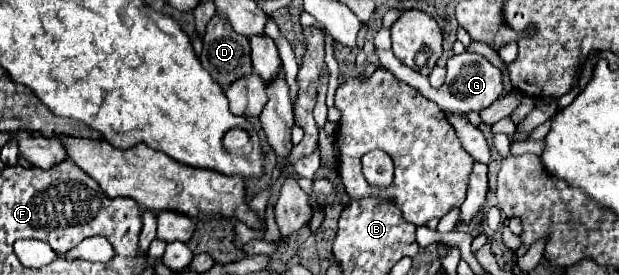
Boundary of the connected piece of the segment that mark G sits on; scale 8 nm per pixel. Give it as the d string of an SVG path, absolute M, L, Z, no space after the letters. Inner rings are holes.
M375 49L377 57L379 57L379 63L383 69L387 69L389 73L393 73L399 81L403 83L409 83L411 87L415 87L417 91L435 101L443 111L451 111L451 113L469 113L469 111L481 111L485 107L489 107L493 101L497 101L501 95L503 95L503 75L501 71L491 65L483 55L479 53L471 53L471 51L465 51L461 55L453 55L449 61L447 61L447 79L445 79L445 85L435 89L428 84L428 77L423 75L417 75L417 71L409 71L409 67L405 67L395 55L393 51L385 51L385 49Z

